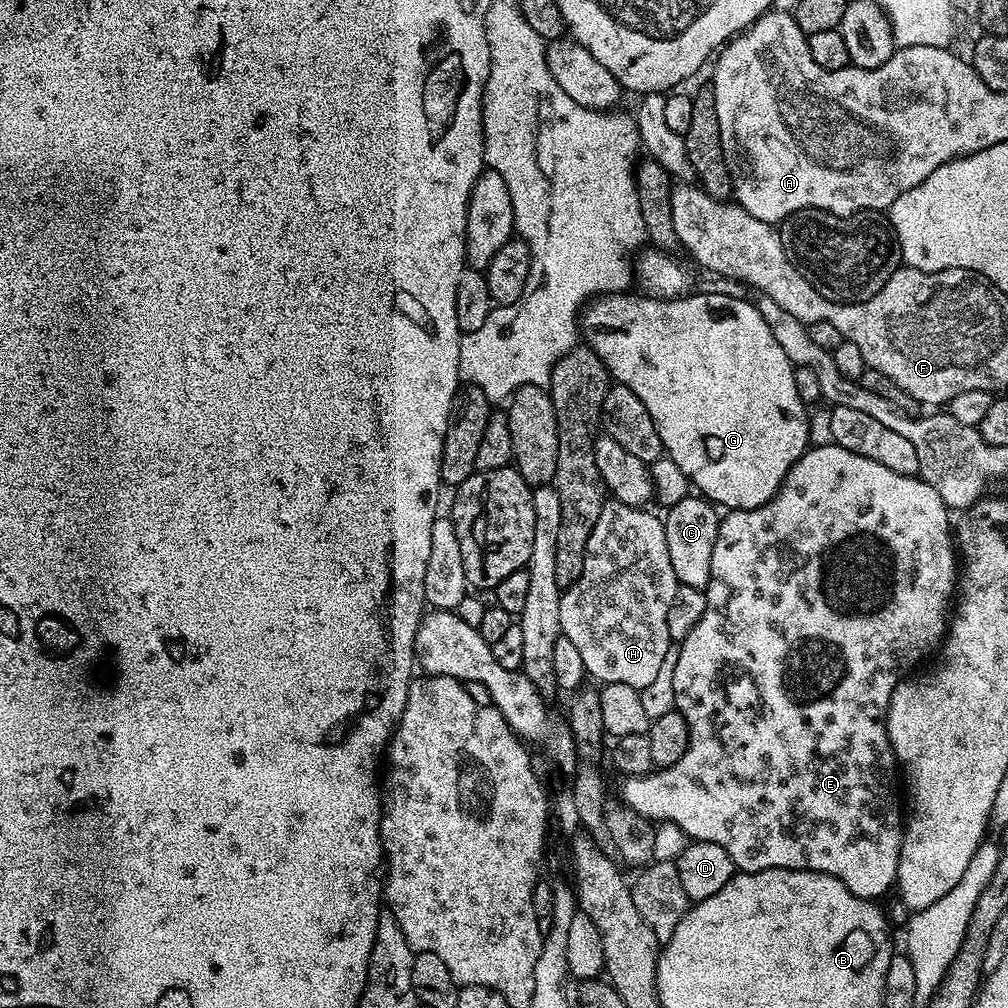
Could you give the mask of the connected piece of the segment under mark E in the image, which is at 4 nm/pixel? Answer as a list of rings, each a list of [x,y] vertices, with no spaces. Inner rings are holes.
[[[827,442],[809,447],[801,456],[799,462],[788,471],[784,483],[781,484],[779,492],[757,508],[737,508],[723,513],[718,526],[718,538],[714,542],[714,558],[710,562],[712,571],[712,585],[707,589],[708,605],[694,630],[686,634],[684,640],[679,641],[680,653],[674,656],[674,694],[680,692],[679,704],[692,704],[692,724],[690,730],[690,742],[686,754],[674,766],[653,770],[647,776],[630,776],[623,782],[623,803],[633,808],[639,816],[646,820],[662,824],[672,824],[680,828],[693,841],[705,840],[714,842],[730,854],[730,858],[742,872],[761,872],[771,868],[793,868],[794,870],[806,870],[807,872],[825,872],[839,878],[841,885],[847,888],[850,896],[857,896],[863,900],[879,901],[880,895],[896,883],[896,871],[898,870],[898,858],[900,857],[900,843],[904,840],[902,827],[902,816],[900,820],[900,800],[896,797],[896,776],[898,780],[898,765],[896,755],[892,753],[890,738],[888,737],[888,707],[892,701],[894,690],[900,681],[905,679],[906,674],[911,673],[919,660],[924,660],[932,651],[939,649],[946,639],[946,633],[950,627],[950,605],[954,600],[954,593],[958,588],[958,560],[956,564],[956,552],[952,549],[952,532],[948,529],[948,516],[950,509],[942,502],[938,490],[927,484],[919,475],[907,476],[890,470],[890,466],[882,466],[882,462],[874,462],[870,458],[862,458],[862,454],[854,454],[846,450],[840,444]]]

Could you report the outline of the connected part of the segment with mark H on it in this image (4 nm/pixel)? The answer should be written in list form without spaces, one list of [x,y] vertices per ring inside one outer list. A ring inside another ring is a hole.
[[[609,499],[604,505],[602,514],[598,514],[598,522],[590,534],[591,549],[595,549],[599,553],[608,553],[610,558],[606,561],[615,565],[615,573],[605,577],[604,581],[606,584],[610,584],[612,580],[618,582],[618,580],[626,578],[630,584],[632,600],[644,612],[644,614],[638,612],[638,616],[644,616],[644,622],[646,622],[644,628],[615,628],[613,632],[599,633],[597,640],[600,641],[596,644],[596,676],[604,684],[622,682],[626,686],[634,686],[638,689],[650,686],[650,682],[654,682],[654,678],[658,678],[658,670],[662,670],[662,666],[670,658],[668,647],[673,647],[674,644],[670,638],[670,630],[666,630],[666,614],[670,614],[670,606],[674,602],[674,594],[678,585],[674,566],[670,566],[670,554],[666,550],[664,521],[659,515],[656,517],[654,513],[648,511],[652,510],[631,508],[622,502]]]

